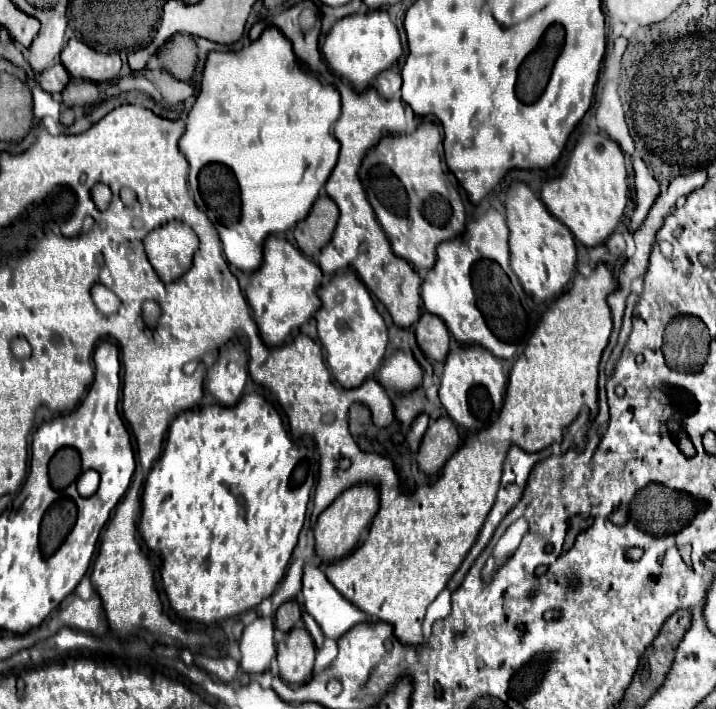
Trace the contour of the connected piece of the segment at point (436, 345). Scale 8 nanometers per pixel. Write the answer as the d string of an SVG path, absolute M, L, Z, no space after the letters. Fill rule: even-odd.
M429 312L421 314L415 326L415 338L417 338L419 348L425 352L425 356L435 362L443 362L445 356L449 354L451 334L447 326L443 324L443 320L439 320L437 316Z

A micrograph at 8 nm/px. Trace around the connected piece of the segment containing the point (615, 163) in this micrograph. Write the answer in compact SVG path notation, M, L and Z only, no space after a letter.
M583 134L573 148L565 172L543 184L541 200L583 246L595 248L605 244L615 232L629 200L623 152L607 134Z

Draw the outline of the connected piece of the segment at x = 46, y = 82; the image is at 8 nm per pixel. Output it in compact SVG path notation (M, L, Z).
M55 64L53 68L47 68L43 74L33 74L33 78L41 84L41 88L53 96L59 96L65 86L69 84L69 74L63 70L63 64Z

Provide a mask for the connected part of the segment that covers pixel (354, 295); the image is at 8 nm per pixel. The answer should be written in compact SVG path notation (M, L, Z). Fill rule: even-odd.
M339 270L337 274L333 274L329 284L319 290L319 296L323 306L315 316L317 334L323 350L327 352L325 358L331 374L343 388L357 388L373 376L383 360L387 346L387 326L377 312L369 290L365 288L365 284L361 284L353 270ZM339 294L343 296L343 302L337 302Z

